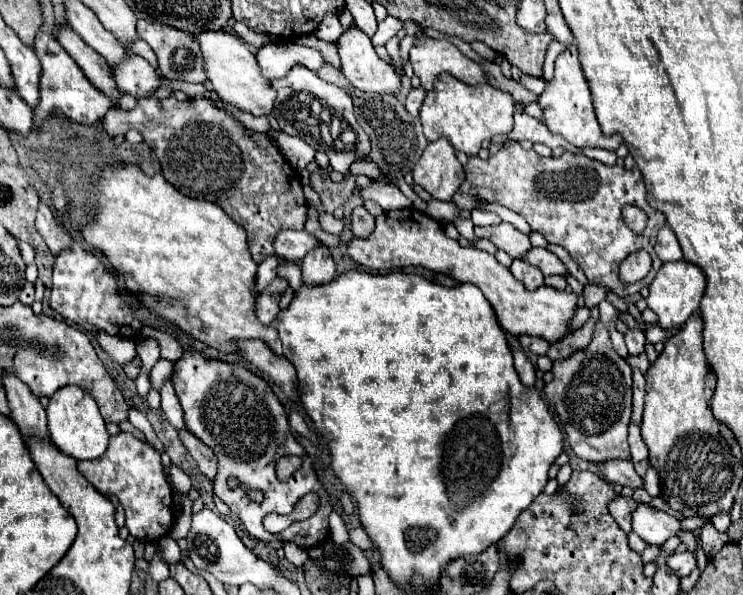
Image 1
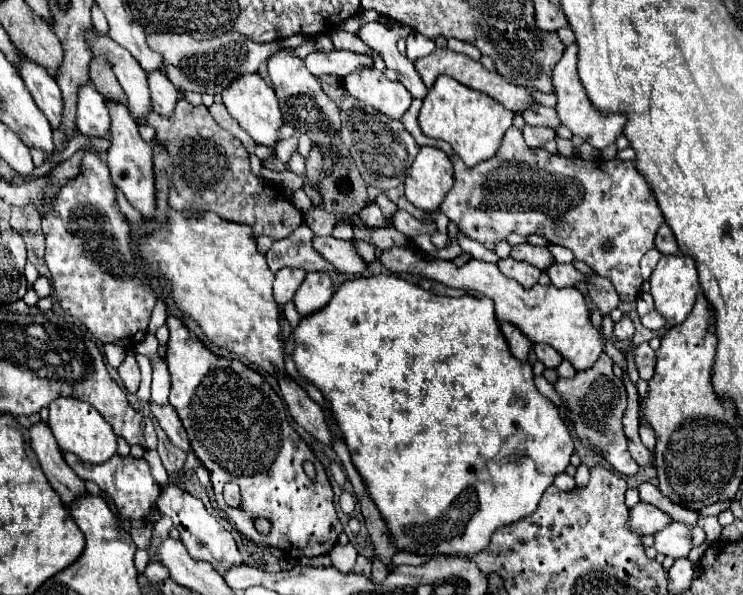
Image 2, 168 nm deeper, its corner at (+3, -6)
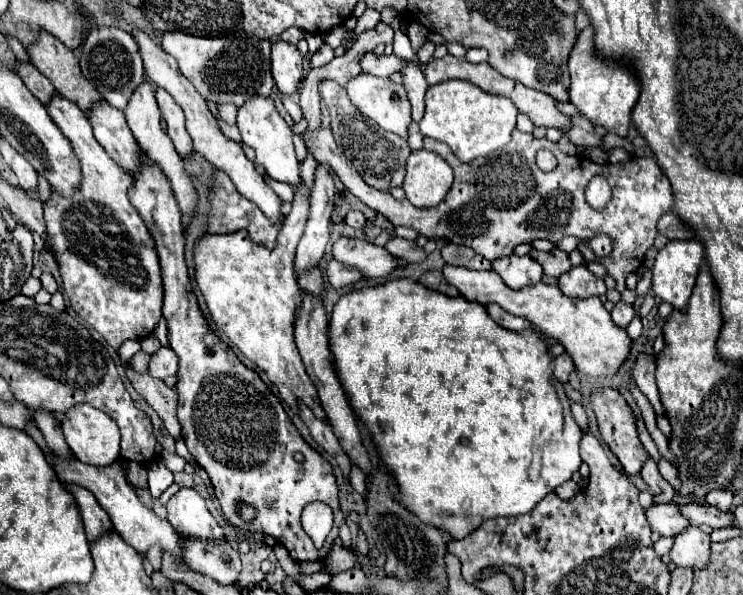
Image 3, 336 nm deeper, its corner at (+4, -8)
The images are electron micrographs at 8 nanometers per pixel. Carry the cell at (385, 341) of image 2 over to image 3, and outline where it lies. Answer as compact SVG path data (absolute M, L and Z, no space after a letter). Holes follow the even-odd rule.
M410 278L390 280L378 286L368 286L360 290L352 290L344 296L340 296L338 304L332 312L332 324L328 328L328 340L330 340L330 352L334 352L334 366L338 368L338 376L342 380L342 388L346 388L346 394L350 396L350 404L354 412L364 422L368 434L374 440L374 446L378 450L378 460L386 464L386 468L392 472L394 482L398 486L398 500L406 504L406 508L412 508L416 516L420 516L422 522L434 524L444 534L454 532L454 538L468 536L482 520L494 518L494 516L518 516L530 512L534 504L538 504L548 492L552 492L556 486L564 484L572 478L572 474L580 468L580 438L582 430L574 422L572 410L570 410L570 398L566 396L562 384L560 384L560 396L554 380L554 358L548 352L548 346L544 342L544 336L534 328L526 328L524 332L506 330L494 320L490 320L486 308L478 302L468 302L462 296L448 298L436 290L430 290L422 286L420 282L414 282Z

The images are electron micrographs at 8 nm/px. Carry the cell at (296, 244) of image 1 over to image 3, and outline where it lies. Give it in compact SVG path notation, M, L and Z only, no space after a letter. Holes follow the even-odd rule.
M340 238L334 244L334 258L364 272L366 278L382 278L400 266L400 258L368 240Z

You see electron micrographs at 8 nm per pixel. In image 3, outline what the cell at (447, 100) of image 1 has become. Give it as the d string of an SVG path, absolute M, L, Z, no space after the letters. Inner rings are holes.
M446 80L428 88L426 114L420 130L424 136L448 144L462 162L470 162L510 142L512 130L516 128L516 114L518 110L508 98L492 96L466 80Z

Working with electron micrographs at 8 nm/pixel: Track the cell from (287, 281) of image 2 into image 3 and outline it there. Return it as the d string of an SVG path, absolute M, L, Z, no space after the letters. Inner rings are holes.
M318 164L314 172L314 184L310 190L310 216L304 234L298 242L294 268L306 268L306 264L318 264L328 244L330 214L334 210L334 180L328 166Z

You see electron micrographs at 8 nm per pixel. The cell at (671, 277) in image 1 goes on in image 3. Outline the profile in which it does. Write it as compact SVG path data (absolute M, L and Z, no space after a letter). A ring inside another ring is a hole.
M690 238L690 240L670 240L662 250L658 250L656 262L654 262L654 278L652 278L652 292L658 300L662 302L670 302L674 308L684 308L692 288L696 284L696 276L698 276L698 268L704 256L704 246L698 238Z

